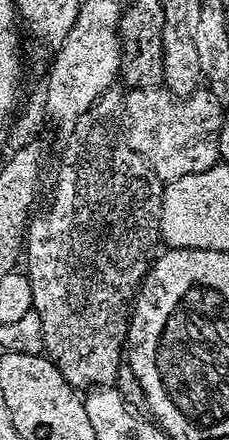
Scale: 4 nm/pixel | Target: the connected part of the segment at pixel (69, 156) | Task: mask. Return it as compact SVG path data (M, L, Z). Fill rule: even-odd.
M119 87L107 88L102 95L78 118L71 132L67 133L68 145L64 148L64 157L60 160L60 169L56 172L56 189L52 192L52 201L48 204L48 212L29 223L26 233L26 271L30 278L32 291L32 311L42 318L42 338L44 339L44 352L49 360L66 378L66 382L77 390L91 390L113 383L122 363L122 353L126 348L128 339L128 322L132 318L132 305L136 303L136 293L140 290L140 282L147 274L150 261L153 259L152 247L161 243L160 238L160 211L164 197L164 184L156 177L154 170L144 159L128 145L126 135L126 121L124 119L124 92Z

